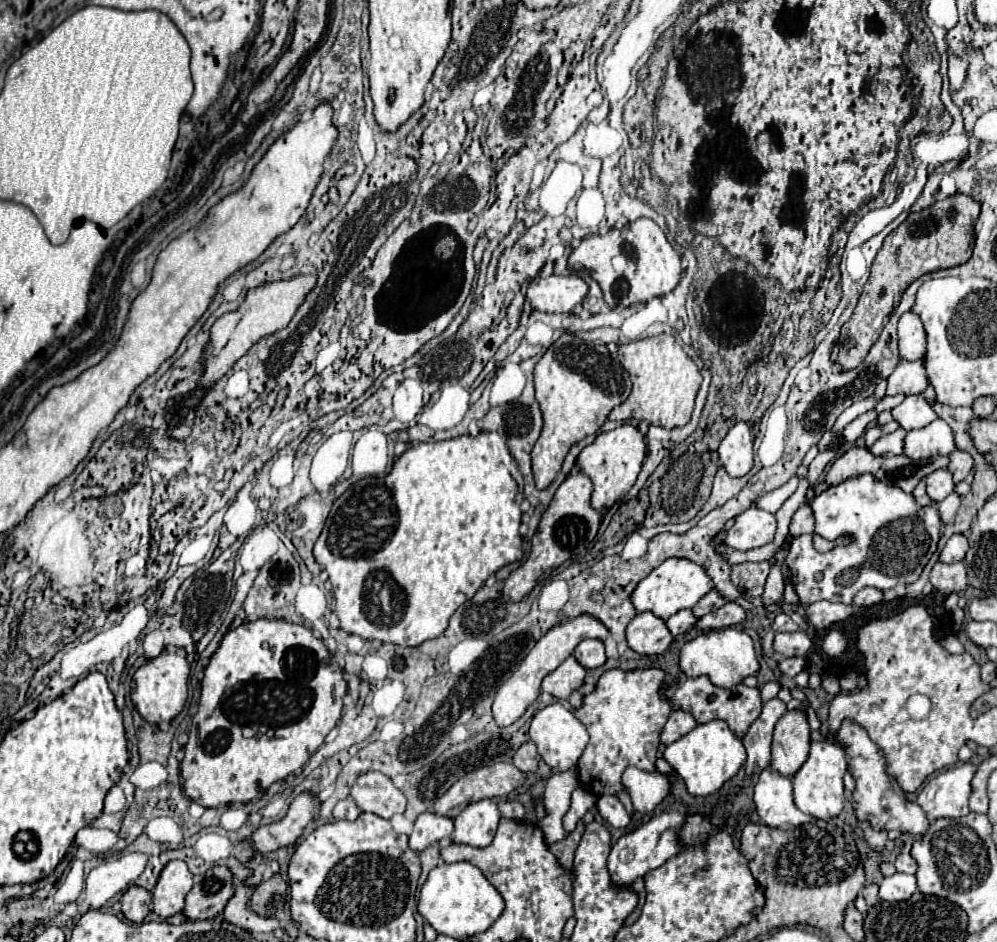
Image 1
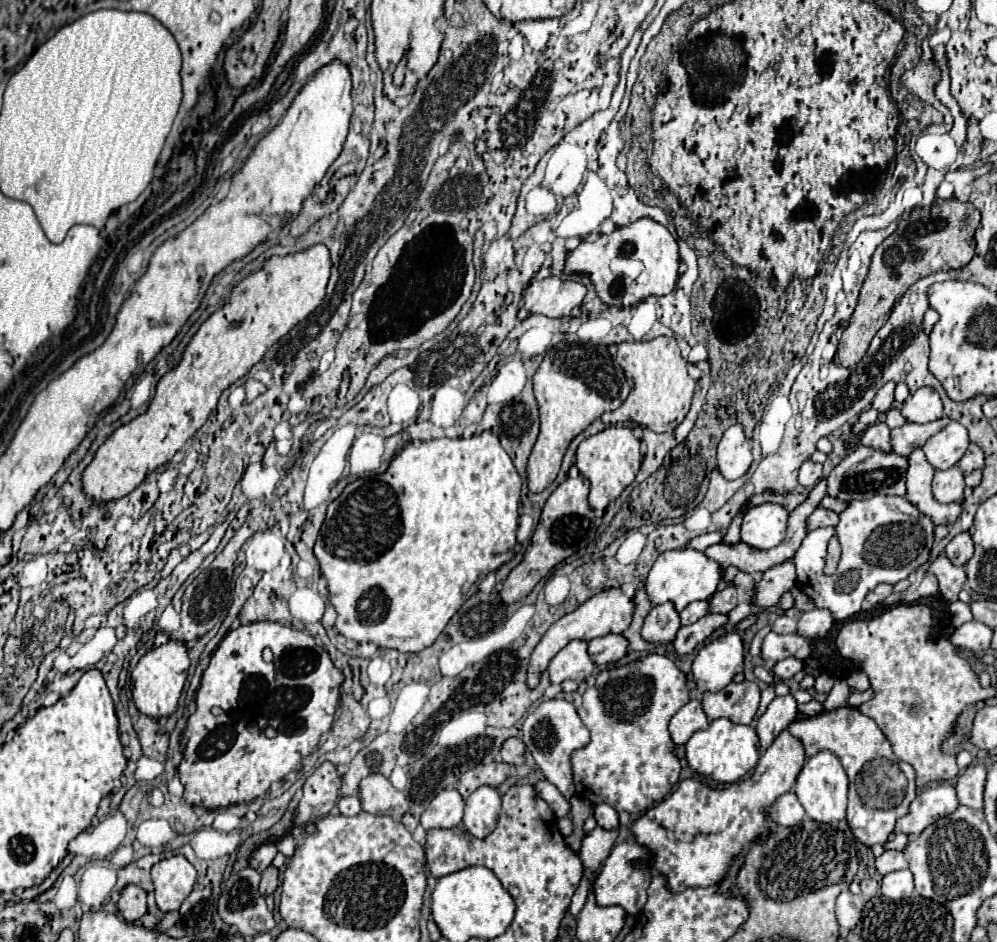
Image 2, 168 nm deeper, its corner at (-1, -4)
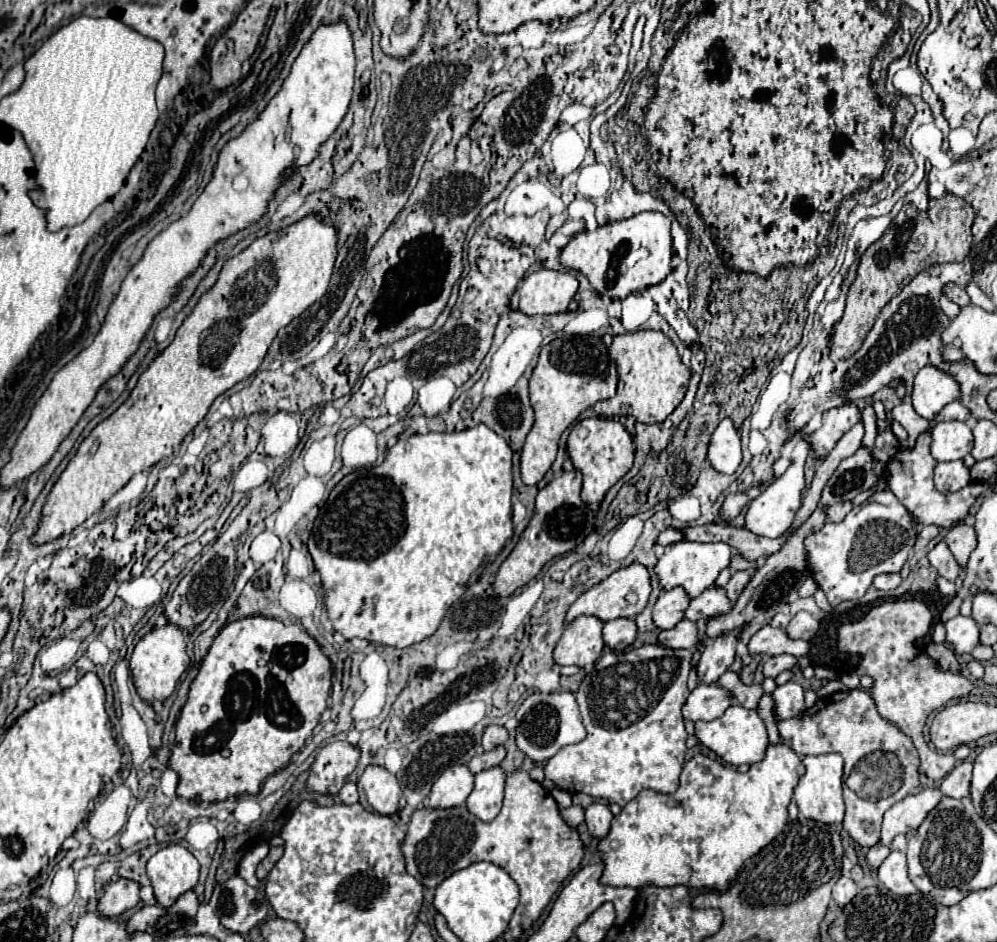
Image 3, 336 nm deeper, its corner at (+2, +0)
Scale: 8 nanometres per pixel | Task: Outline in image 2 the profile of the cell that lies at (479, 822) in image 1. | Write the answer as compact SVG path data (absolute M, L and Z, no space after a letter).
M481 786L467 798L463 828L477 838L485 838L495 830L499 812L501 812L499 790L493 786Z

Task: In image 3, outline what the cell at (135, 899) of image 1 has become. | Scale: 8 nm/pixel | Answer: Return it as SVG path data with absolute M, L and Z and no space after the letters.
M118 878L116 882L110 882L104 888L104 896L100 898L98 910L104 916L120 916L122 912L134 908L140 898L138 898L138 882L134 880L126 880L126 878Z

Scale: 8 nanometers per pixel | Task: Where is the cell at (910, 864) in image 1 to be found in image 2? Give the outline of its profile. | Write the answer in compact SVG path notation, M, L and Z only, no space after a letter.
M885 850L881 856L875 858L875 868L879 874L889 874L901 868L907 868L907 860L903 856L903 852L897 850Z

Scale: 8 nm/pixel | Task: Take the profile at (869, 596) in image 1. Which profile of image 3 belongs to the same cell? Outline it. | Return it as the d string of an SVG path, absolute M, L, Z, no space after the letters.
M880 574L880 576L874 578L872 586L876 590L894 590L894 588L900 586L900 582L902 582L900 574Z

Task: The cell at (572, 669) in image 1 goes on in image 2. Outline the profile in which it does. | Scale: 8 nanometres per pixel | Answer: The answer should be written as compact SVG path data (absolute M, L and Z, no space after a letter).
M571 640L557 656L549 662L549 678L553 684L563 680L585 680L595 670L595 662L587 652L587 640Z

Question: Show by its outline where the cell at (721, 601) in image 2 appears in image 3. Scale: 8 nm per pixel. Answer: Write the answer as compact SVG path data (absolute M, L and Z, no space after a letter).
M746 570L746 572L736 572L736 574L730 578L730 582L724 586L726 596L728 596L728 600L730 600L732 604L738 600L740 592L744 590L744 586L748 584L748 580L750 580L750 578L752 578L752 570Z

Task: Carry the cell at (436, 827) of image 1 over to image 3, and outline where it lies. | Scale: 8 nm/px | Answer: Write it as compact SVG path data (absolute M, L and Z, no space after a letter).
M450 766L434 782L428 796L428 808L464 806L472 788L474 788L474 774L470 774L468 766Z

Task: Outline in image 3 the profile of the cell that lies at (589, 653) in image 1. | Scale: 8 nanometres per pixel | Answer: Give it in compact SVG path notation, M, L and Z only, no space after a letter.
M616 618L604 624L604 644L610 650L622 652L626 650L636 638L636 624L628 618Z

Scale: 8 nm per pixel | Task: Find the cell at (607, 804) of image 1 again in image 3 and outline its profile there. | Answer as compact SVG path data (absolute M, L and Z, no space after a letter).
M594 802L590 804L590 808L586 808L586 824L588 824L588 832L596 838L604 838L610 830L612 824L612 812L608 808L608 804L602 802Z

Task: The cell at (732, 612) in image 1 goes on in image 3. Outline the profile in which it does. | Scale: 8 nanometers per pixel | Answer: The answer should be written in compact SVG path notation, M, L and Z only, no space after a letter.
M682 620L678 622L672 630L662 630L660 636L658 636L660 644L664 646L670 646L674 650L680 650L680 648L688 648L692 650L696 644L698 644L698 630L696 630L696 622L690 622L690 620Z

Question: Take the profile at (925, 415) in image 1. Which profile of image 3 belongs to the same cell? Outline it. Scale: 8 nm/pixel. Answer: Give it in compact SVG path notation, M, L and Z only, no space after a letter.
M924 366L914 380L912 406L914 410L932 420L946 404L958 400L958 382L934 366Z

